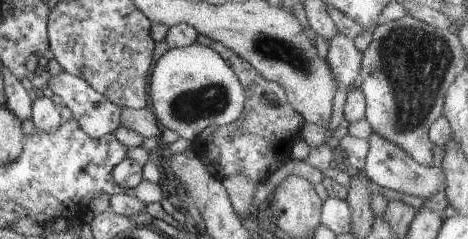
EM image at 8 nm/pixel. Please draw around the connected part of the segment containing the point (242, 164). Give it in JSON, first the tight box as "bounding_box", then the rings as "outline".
{"bounding_box":[193,42,303,183],"outline":[[[220,42],[212,43],[211,48],[232,68],[244,88],[246,100],[244,112],[238,120],[228,125],[210,126],[200,132],[193,141],[194,152],[211,177],[220,182],[240,172],[252,182],[266,183],[274,162],[280,161],[281,165],[291,158],[291,148],[300,139],[303,117],[288,104],[284,88],[262,77],[252,68],[250,62],[246,62]]]}

